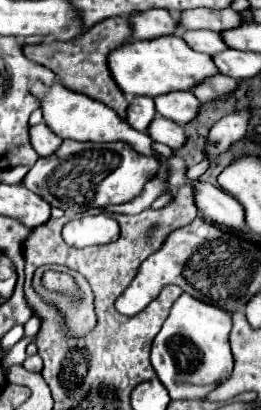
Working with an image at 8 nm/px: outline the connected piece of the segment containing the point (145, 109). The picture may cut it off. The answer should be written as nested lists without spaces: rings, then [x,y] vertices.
[[[136,96],[130,100],[128,110],[126,110],[126,122],[140,132],[146,132],[148,124],[152,122],[156,110],[154,110],[154,100],[148,96]]]

